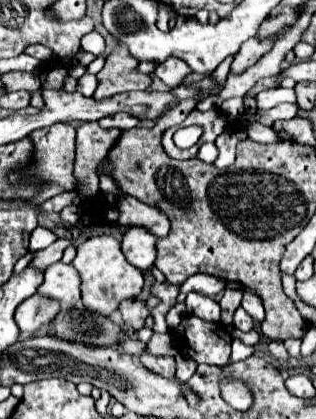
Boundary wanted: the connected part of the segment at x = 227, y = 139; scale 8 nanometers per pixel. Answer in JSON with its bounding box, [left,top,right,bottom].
[214,131,238,169]

